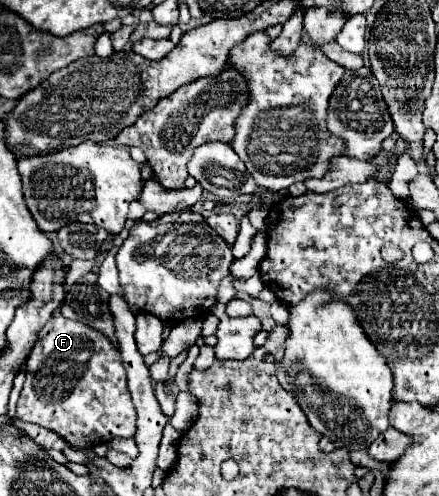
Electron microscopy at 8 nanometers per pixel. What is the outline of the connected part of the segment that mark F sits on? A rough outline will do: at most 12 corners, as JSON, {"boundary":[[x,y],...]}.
{"boundary":[[51,316],[17,414],[83,450],[135,436],[115,344]]}

